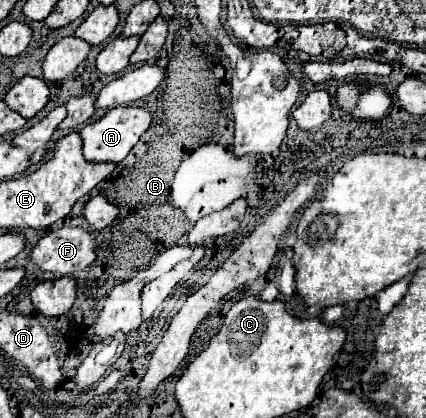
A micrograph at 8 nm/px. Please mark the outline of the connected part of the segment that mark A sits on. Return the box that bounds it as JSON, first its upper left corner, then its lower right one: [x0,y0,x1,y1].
[78,107,152,163]

